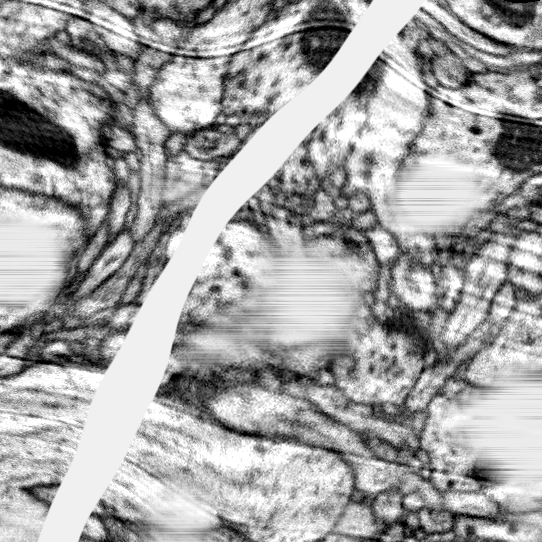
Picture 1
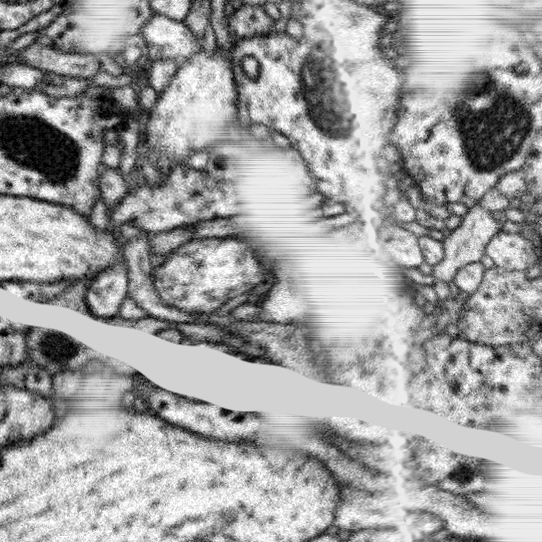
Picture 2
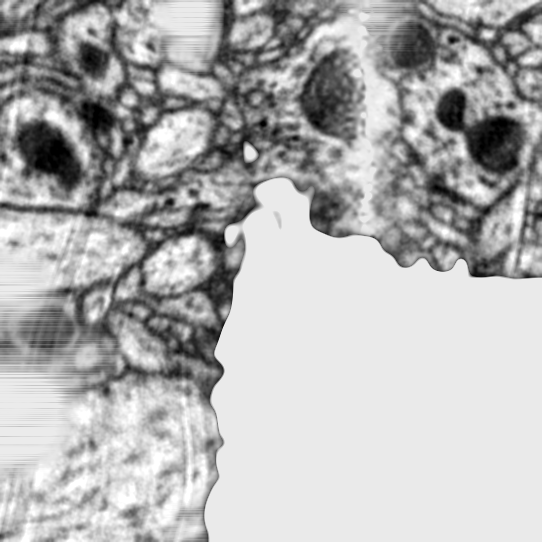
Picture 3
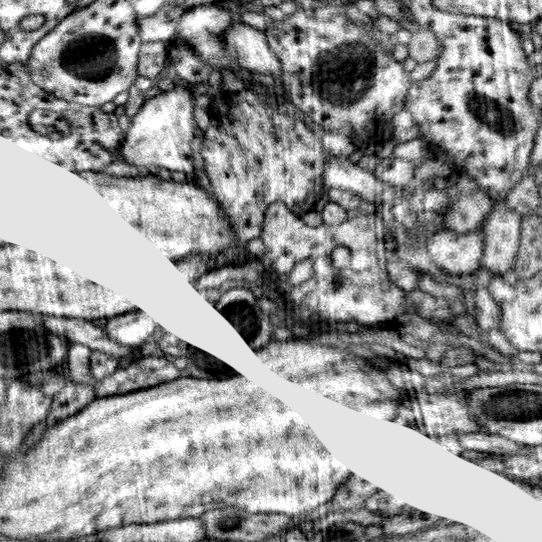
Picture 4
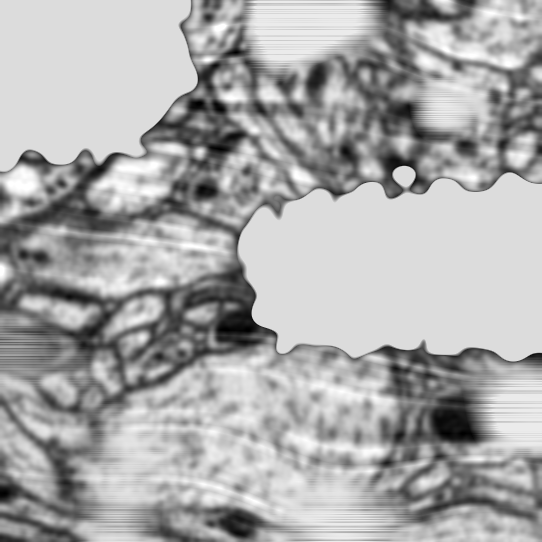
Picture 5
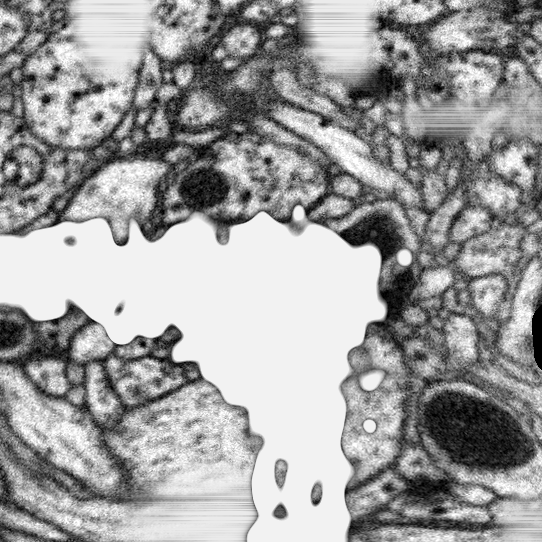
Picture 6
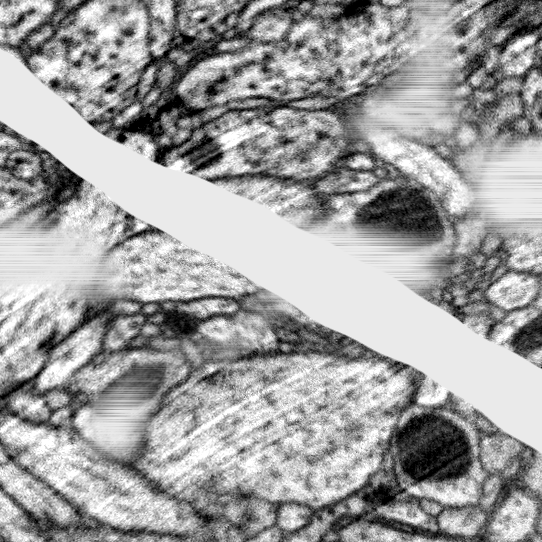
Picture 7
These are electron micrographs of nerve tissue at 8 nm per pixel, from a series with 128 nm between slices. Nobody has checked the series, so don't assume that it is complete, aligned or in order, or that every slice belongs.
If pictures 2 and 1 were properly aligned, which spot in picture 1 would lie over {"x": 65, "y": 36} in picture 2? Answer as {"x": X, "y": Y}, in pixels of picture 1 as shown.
{"x": 23, "y": 11}

